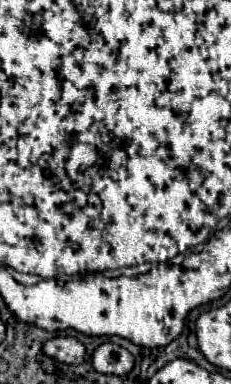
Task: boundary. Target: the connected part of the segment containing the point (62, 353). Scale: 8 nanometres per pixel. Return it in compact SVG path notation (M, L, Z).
M57 336L43 344L43 354L65 364L81 364L85 360L85 348L77 338Z

